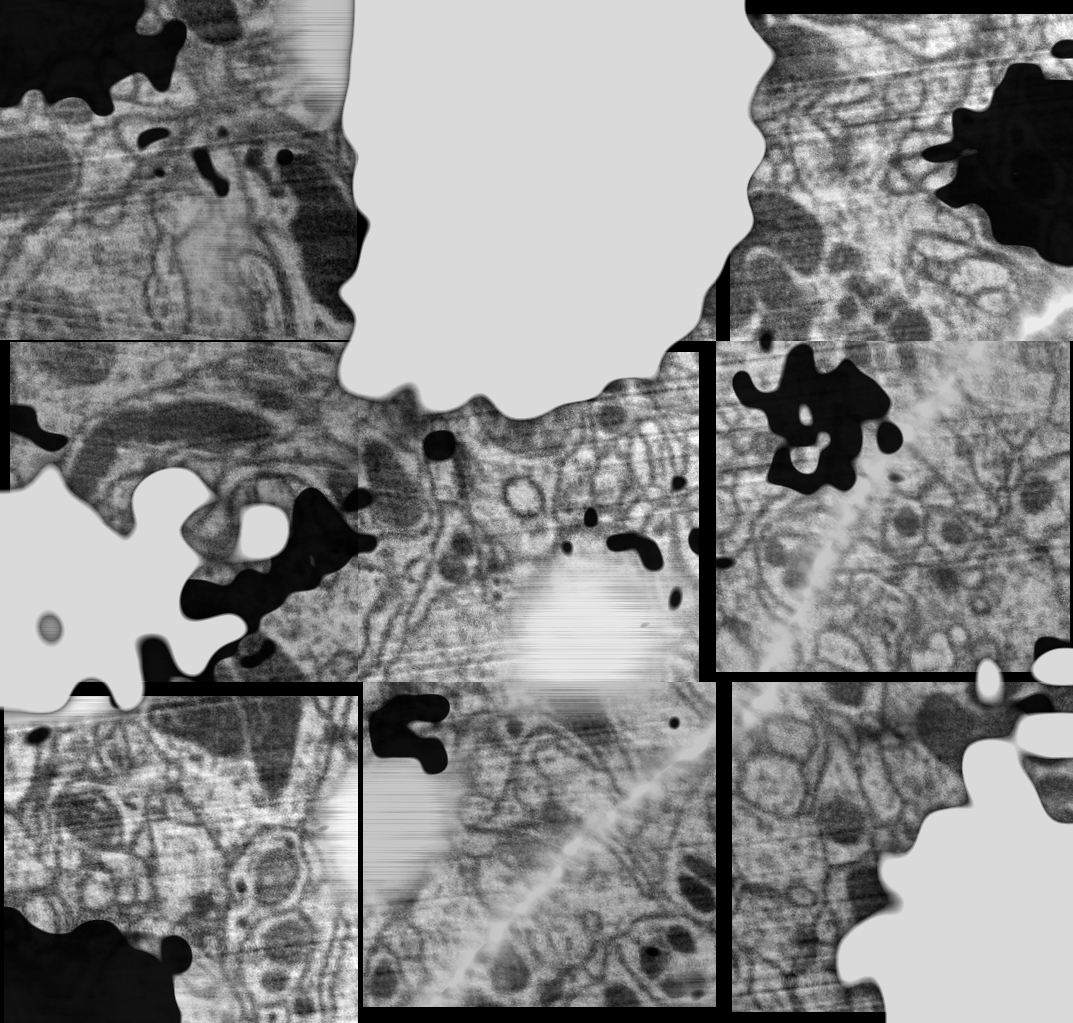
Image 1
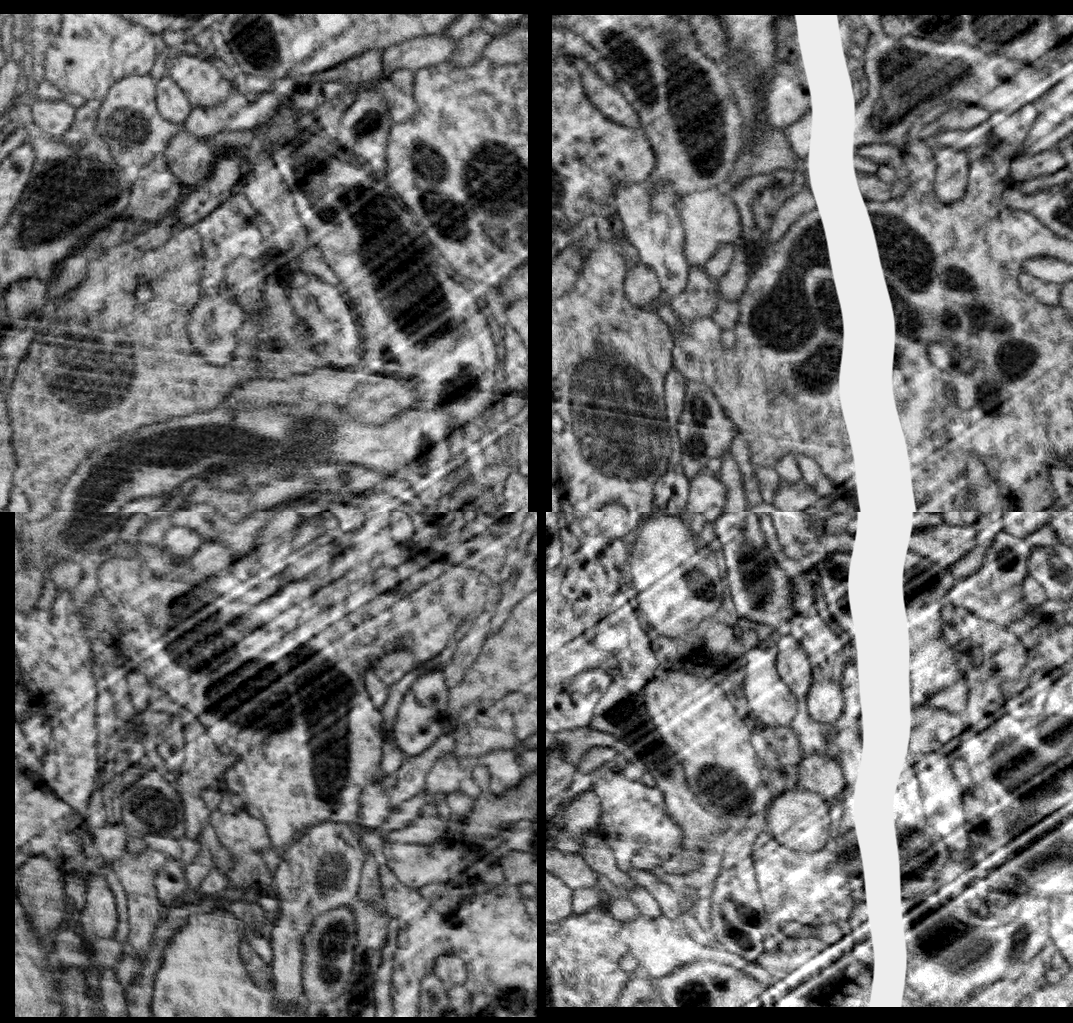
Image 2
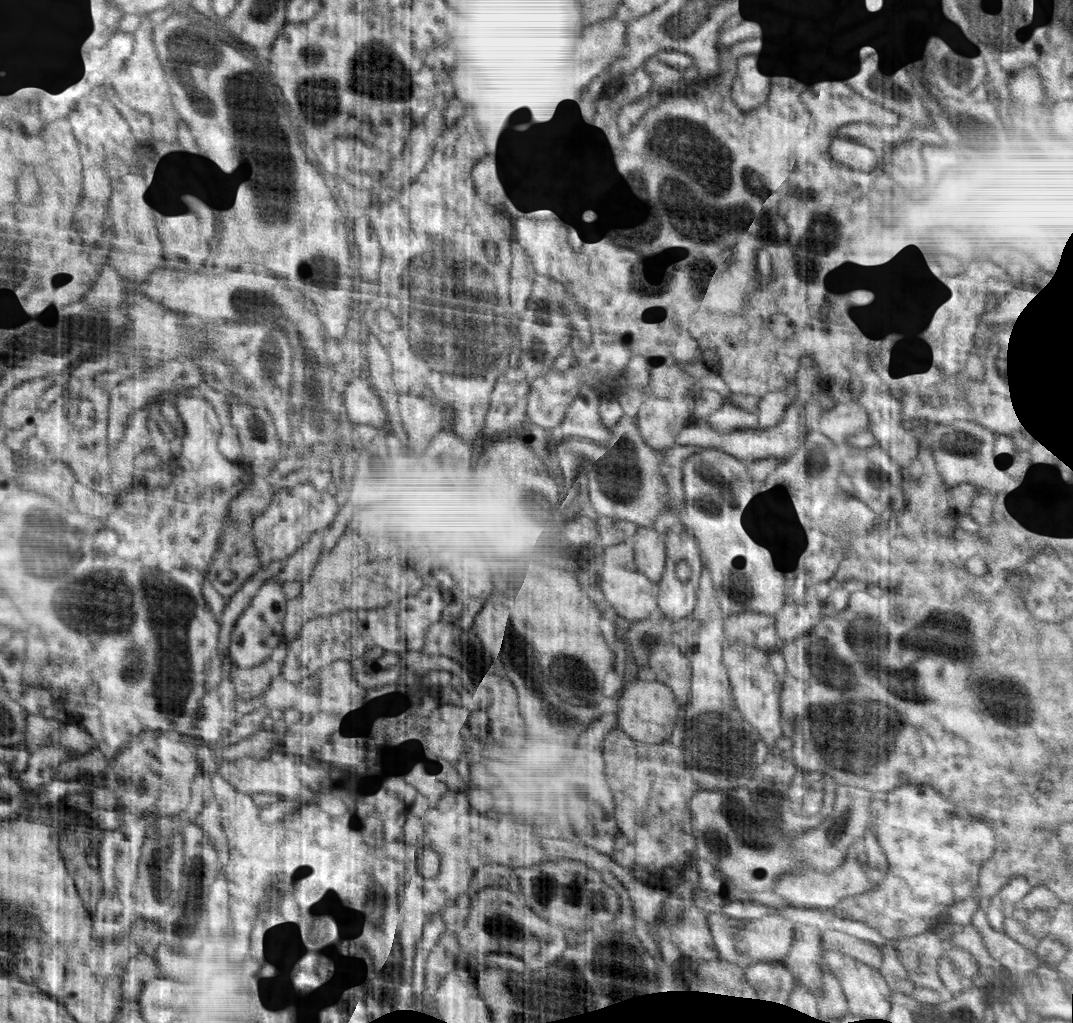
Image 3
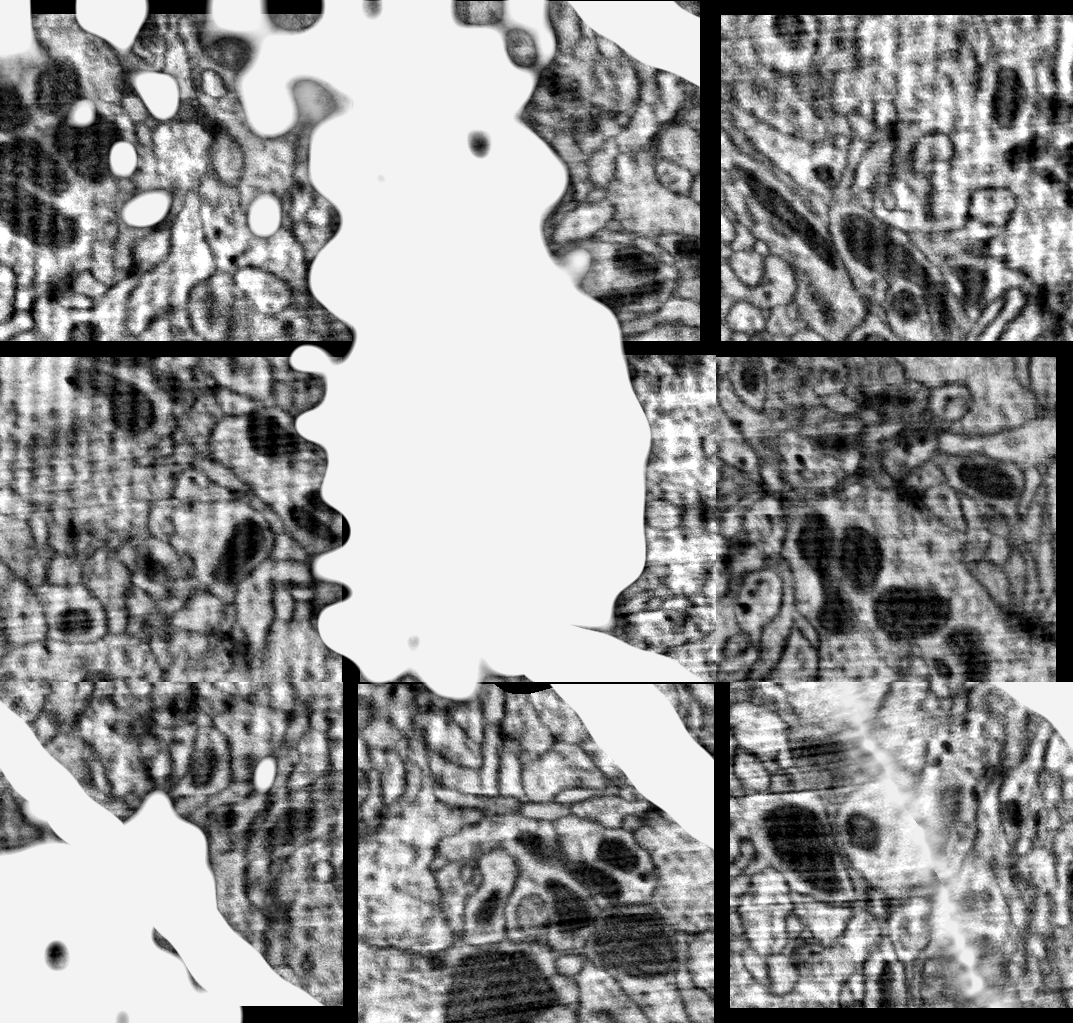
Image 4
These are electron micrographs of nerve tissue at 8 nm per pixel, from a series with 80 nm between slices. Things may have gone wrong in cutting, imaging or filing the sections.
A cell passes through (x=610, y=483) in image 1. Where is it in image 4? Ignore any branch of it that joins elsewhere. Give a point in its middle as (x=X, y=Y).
(x=28, y=190)

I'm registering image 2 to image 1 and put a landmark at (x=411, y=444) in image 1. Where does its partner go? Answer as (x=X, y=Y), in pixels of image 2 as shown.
(x=495, y=462)

